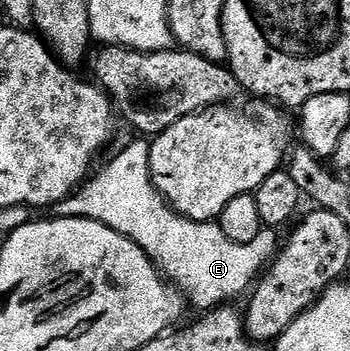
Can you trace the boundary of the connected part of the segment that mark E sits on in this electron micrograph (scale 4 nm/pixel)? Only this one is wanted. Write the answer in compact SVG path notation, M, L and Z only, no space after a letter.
M134 138L122 153L110 159L110 164L102 172L94 171L73 195L53 205L52 215L63 220L67 218L94 220L103 226L111 226L111 230L131 238L131 242L139 245L153 259L165 279L175 285L177 291L192 307L194 304L195 307L201 308L200 310L212 310L218 306L228 305L236 296L244 297L254 287L255 281L262 275L266 265L276 257L279 251L278 233L274 229L262 227L259 238L255 238L255 242L240 244L231 242L231 238L223 234L220 223L189 220L179 215L153 184L149 169L149 145L148 139Z

